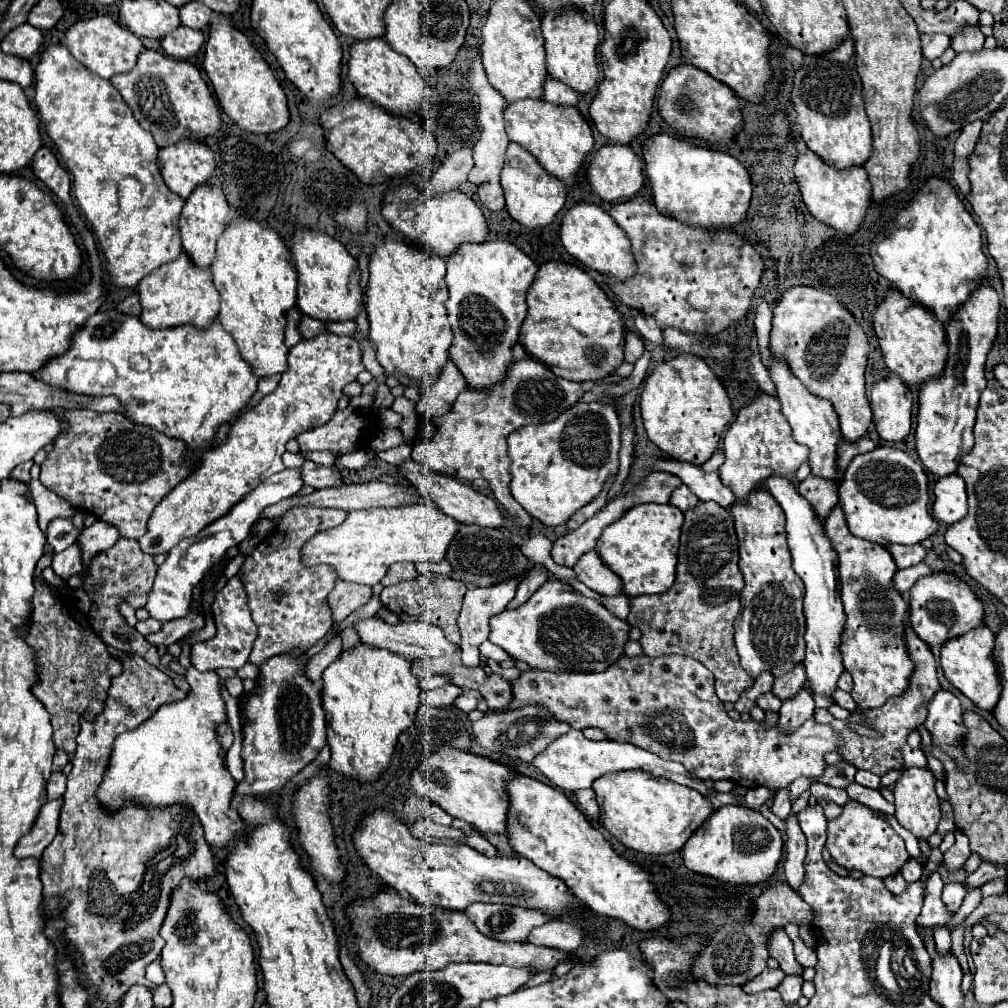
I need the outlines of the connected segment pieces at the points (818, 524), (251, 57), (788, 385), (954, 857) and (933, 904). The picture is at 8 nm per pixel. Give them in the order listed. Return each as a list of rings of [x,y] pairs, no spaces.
[[[769,477],[767,481],[763,481],[763,485],[765,489],[769,489],[769,493],[785,511],[785,517],[787,517],[785,531],[787,531],[789,551],[793,557],[793,571],[805,583],[807,653],[805,653],[803,665],[807,671],[807,683],[811,685],[815,695],[825,695],[833,699],[833,693],[837,691],[837,681],[841,673],[845,671],[843,657],[839,653],[839,641],[843,637],[843,629],[847,623],[847,615],[843,613],[843,601],[839,597],[837,555],[835,555],[835,549],[831,549],[831,539],[827,537],[823,529],[823,521],[815,517],[815,509],[811,509],[811,503],[807,503],[801,493],[797,493],[797,487],[793,485],[789,477]]]
[[[215,19],[211,23],[211,35],[205,43],[203,69],[213,85],[221,109],[231,117],[231,121],[251,133],[275,133],[289,123],[287,97],[273,77],[271,67],[253,49],[249,39],[229,25],[227,19]]]
[[[771,355],[769,377],[777,387],[777,399],[781,403],[781,413],[787,417],[787,421],[791,425],[793,439],[799,443],[805,443],[811,449],[811,453],[809,453],[811,473],[825,477],[825,479],[833,479],[837,475],[835,451],[837,451],[837,443],[841,437],[839,421],[837,421],[837,415],[833,413],[833,405],[827,399],[813,397],[813,393],[809,393],[805,389],[805,385],[791,373],[787,361],[779,361],[779,359],[775,359],[775,355]]]
[[[957,831],[955,833],[955,845],[945,853],[945,859],[943,859],[943,863],[949,867],[949,869],[959,869],[965,861],[967,861],[967,857],[969,857],[969,853],[971,853],[971,849],[969,849],[969,841],[967,841],[967,837],[961,833],[961,831]]]
[[[933,873],[927,879],[927,895],[925,895],[921,915],[917,917],[917,925],[933,927],[933,925],[945,925],[953,919],[953,913],[941,901],[941,889],[943,889],[943,881],[939,873]]]

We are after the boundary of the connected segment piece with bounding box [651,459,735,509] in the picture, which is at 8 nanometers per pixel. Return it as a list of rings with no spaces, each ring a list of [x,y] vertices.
[[[655,459],[651,465],[655,471],[667,471],[677,477],[701,499],[701,501],[715,501],[729,509],[731,503],[735,503],[735,495],[731,493],[731,487],[723,485],[721,477],[717,471],[705,473],[701,465],[693,465],[687,461],[677,461],[677,459]]]

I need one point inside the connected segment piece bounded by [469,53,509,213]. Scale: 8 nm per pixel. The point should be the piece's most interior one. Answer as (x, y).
(490, 149)

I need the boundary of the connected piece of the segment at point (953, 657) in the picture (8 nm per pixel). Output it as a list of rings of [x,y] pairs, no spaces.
[[[977,627],[965,635],[949,639],[941,649],[941,667],[949,683],[957,687],[963,695],[973,699],[977,707],[987,711],[993,711],[1001,695],[1001,683],[993,661],[993,643],[995,643],[995,635],[987,627]]]

